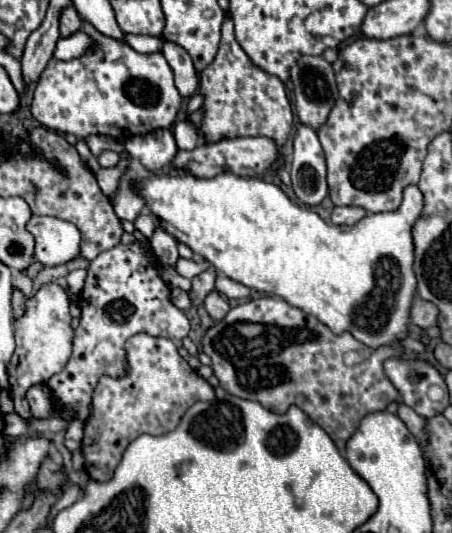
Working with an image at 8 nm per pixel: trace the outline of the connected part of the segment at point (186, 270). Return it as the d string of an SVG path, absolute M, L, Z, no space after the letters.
M178 257L178 261L176 261L176 271L182 277L188 277L188 279L194 279L202 271L206 271L208 267L210 267L210 263L206 259L184 259L184 257Z

